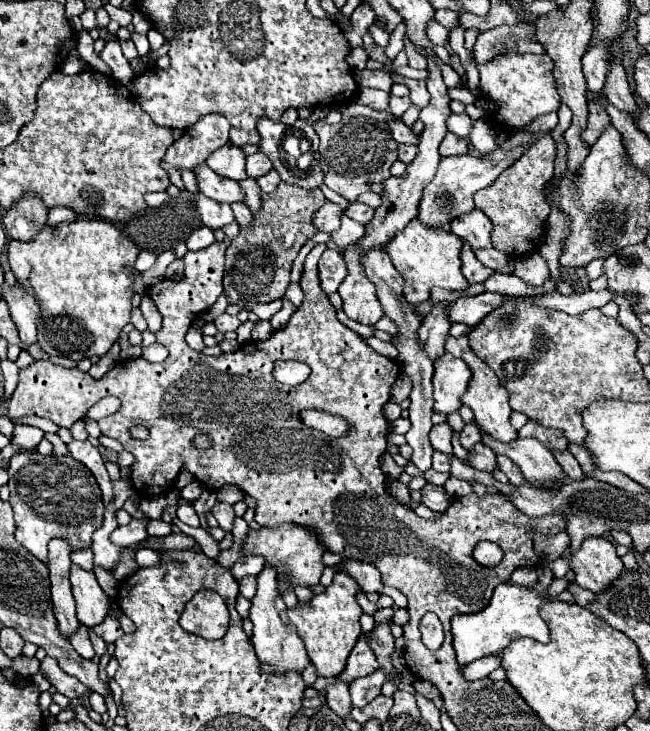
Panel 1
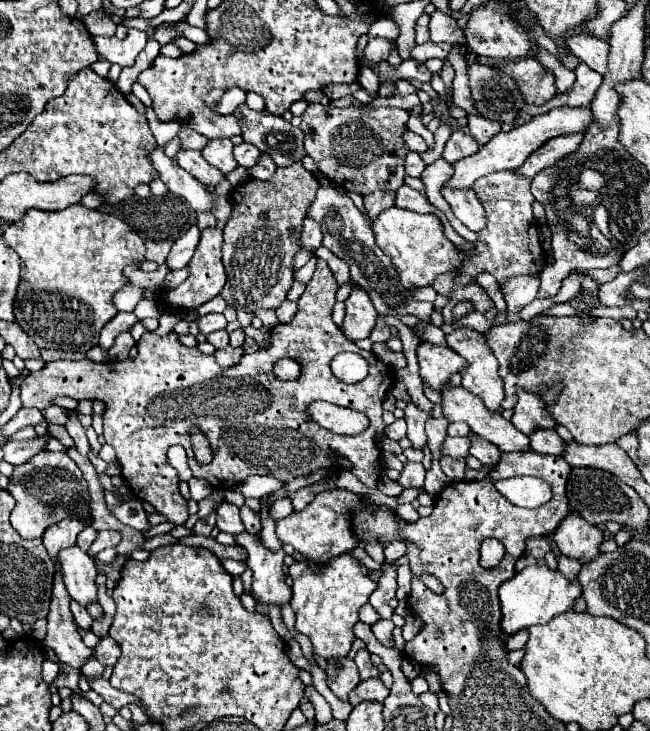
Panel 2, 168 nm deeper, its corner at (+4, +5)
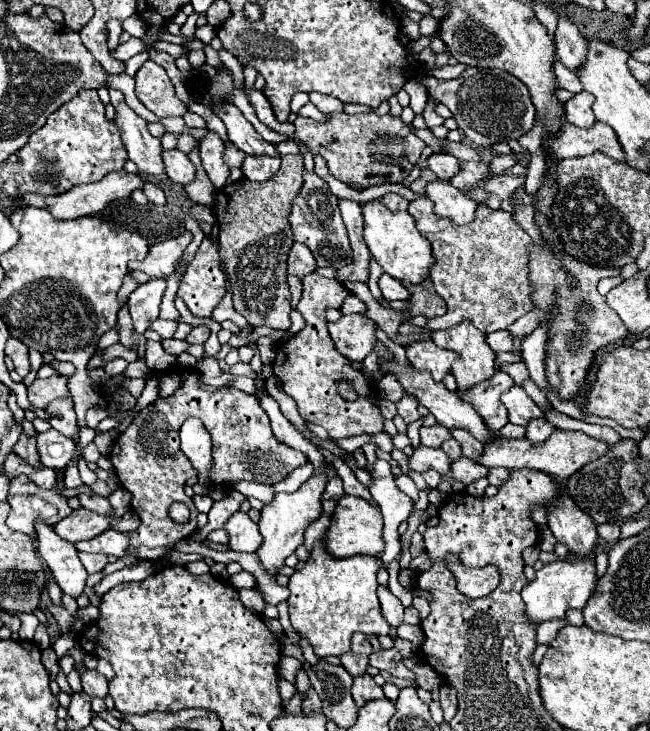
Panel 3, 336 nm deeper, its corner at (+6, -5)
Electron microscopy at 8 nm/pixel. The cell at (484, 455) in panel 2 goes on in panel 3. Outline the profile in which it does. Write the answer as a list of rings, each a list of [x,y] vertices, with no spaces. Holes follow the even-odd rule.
[[[458,428],[458,430],[450,430],[450,434],[452,434],[452,438],[456,438],[456,440],[460,442],[462,452],[464,452],[464,456],[466,456],[466,458],[476,460],[476,458],[484,452],[484,444],[482,444],[480,440],[476,440],[468,430]]]

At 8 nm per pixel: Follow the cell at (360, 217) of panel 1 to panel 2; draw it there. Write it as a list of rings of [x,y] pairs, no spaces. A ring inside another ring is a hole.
[[[372,192],[364,196],[364,208],[372,220],[390,206],[394,206],[394,192]]]

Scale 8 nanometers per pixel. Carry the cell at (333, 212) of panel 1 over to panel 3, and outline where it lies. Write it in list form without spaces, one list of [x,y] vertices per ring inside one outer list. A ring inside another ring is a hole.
[[[292,244],[288,252],[288,274],[294,274],[298,278],[304,278],[306,274],[316,270],[316,260],[312,252],[304,244]]]

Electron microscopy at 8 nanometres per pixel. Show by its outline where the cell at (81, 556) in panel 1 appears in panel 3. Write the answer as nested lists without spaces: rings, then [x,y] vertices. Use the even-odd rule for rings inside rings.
[[[106,530],[94,540],[88,542],[78,542],[76,544],[78,552],[90,552],[90,554],[114,554],[114,556],[124,556],[128,548],[128,534],[116,532],[116,530]]]

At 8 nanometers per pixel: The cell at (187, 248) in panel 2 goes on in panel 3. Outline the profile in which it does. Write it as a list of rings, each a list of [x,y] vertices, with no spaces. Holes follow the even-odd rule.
[[[152,278],[148,284],[142,284],[130,294],[128,310],[134,320],[136,332],[144,334],[150,328],[150,324],[158,318],[158,308],[164,290],[166,290],[166,282],[162,278]]]

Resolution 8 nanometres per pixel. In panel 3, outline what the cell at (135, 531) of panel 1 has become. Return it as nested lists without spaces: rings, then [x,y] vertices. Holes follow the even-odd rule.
[[[78,554],[78,556],[80,556],[80,562],[84,564],[88,574],[100,572],[106,566],[106,556],[104,554]]]

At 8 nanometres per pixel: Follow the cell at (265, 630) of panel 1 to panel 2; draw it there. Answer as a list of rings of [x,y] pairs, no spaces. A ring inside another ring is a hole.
[[[236,534],[234,540],[248,552],[248,568],[254,574],[252,578],[254,596],[262,604],[276,604],[278,608],[290,604],[292,588],[284,582],[282,572],[284,550],[270,552],[252,534]]]

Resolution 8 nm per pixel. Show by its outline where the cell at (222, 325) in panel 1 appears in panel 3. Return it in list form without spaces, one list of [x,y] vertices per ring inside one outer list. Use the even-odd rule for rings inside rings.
[[[198,326],[198,328],[190,330],[190,334],[186,336],[186,342],[188,344],[204,344],[208,336],[210,336],[210,330],[206,326]]]

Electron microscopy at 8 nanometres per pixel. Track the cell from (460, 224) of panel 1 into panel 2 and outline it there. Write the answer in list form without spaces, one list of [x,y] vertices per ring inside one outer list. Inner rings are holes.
[[[442,188],[442,196],[452,206],[454,216],[472,232],[480,232],[486,226],[486,214],[482,204],[476,198],[474,190],[456,190],[456,188]]]

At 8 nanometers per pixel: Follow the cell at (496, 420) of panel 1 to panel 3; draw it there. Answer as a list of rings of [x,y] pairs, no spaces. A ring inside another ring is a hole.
[[[462,320],[454,328],[432,332],[432,340],[440,348],[458,352],[458,360],[452,364],[454,378],[460,390],[488,380],[494,370],[496,354],[486,344],[486,334],[480,332],[470,320]]]

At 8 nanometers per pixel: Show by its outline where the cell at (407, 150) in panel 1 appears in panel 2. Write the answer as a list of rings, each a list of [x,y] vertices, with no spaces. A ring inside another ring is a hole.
[[[408,152],[406,154],[406,174],[408,176],[418,178],[424,168],[426,168],[426,164],[424,164],[424,160],[422,160],[422,156],[418,152]]]

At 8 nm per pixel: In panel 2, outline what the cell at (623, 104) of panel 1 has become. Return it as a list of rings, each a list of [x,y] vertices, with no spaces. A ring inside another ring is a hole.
[[[576,34],[576,36],[566,38],[566,46],[576,58],[586,62],[592,70],[596,70],[600,74],[606,74],[608,52],[610,52],[610,46],[608,46],[606,40],[594,38],[590,34]]]

